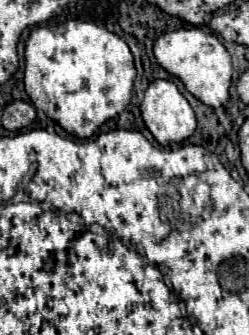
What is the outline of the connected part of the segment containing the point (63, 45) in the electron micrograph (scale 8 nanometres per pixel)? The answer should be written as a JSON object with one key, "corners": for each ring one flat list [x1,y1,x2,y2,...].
{"corners":[[69,20,63,24,37,26,29,34,29,40,25,44,25,90,35,108,43,110,65,132,77,138,91,138,103,122,121,114,131,100,133,82,135,82,133,54,125,40,121,40,107,28,101,28,93,22]]}

